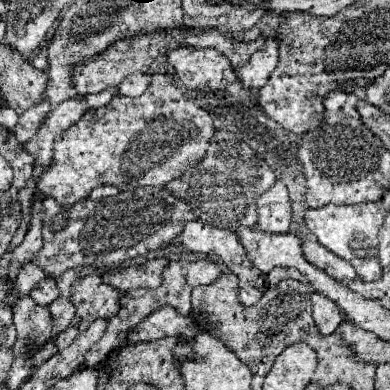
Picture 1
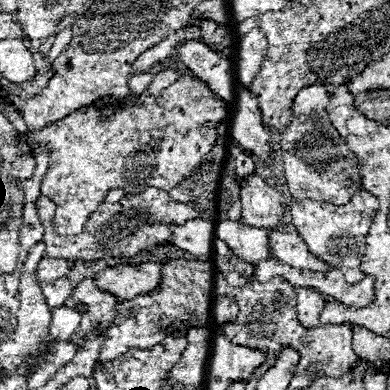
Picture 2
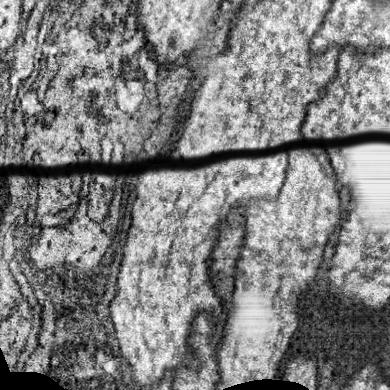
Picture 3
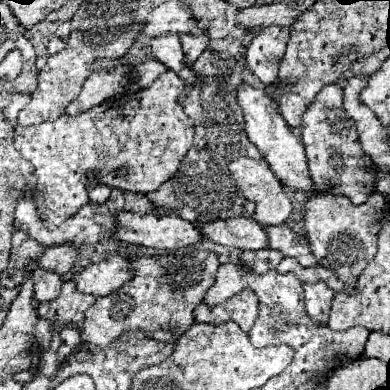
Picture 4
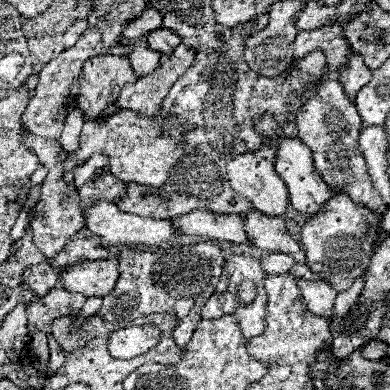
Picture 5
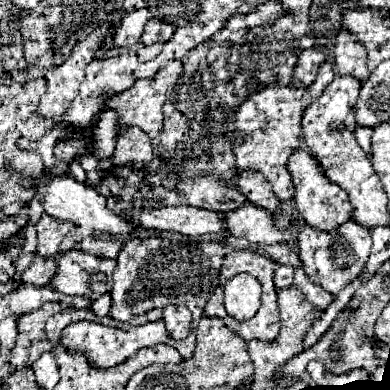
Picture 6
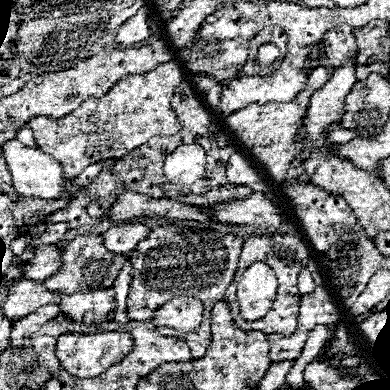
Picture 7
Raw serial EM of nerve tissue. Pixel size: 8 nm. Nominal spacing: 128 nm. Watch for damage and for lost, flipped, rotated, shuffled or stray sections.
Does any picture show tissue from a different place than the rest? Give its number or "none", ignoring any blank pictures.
3

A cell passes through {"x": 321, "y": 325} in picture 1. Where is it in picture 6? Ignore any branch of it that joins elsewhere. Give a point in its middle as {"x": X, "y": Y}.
{"x": 316, "y": 296}

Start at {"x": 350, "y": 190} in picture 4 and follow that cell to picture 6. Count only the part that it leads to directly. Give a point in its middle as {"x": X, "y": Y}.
{"x": 329, "y": 126}

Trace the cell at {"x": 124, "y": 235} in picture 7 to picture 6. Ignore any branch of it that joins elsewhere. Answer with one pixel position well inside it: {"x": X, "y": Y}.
{"x": 99, "y": 247}

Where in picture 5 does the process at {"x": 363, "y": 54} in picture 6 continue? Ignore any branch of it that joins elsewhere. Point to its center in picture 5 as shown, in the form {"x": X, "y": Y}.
{"x": 358, "y": 74}

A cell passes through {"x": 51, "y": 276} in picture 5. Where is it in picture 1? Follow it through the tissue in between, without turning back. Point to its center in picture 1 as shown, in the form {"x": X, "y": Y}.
{"x": 44, "y": 294}

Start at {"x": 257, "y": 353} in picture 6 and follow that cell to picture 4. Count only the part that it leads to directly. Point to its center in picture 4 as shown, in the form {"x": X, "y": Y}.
{"x": 319, "y": 351}

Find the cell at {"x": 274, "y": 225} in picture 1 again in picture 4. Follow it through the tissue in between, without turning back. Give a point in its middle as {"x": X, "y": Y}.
{"x": 258, "y": 184}

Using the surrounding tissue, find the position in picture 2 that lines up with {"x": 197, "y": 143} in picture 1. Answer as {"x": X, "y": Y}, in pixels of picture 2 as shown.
{"x": 211, "y": 144}

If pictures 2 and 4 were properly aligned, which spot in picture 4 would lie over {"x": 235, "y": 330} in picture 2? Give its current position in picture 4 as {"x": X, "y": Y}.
{"x": 251, "y": 331}

